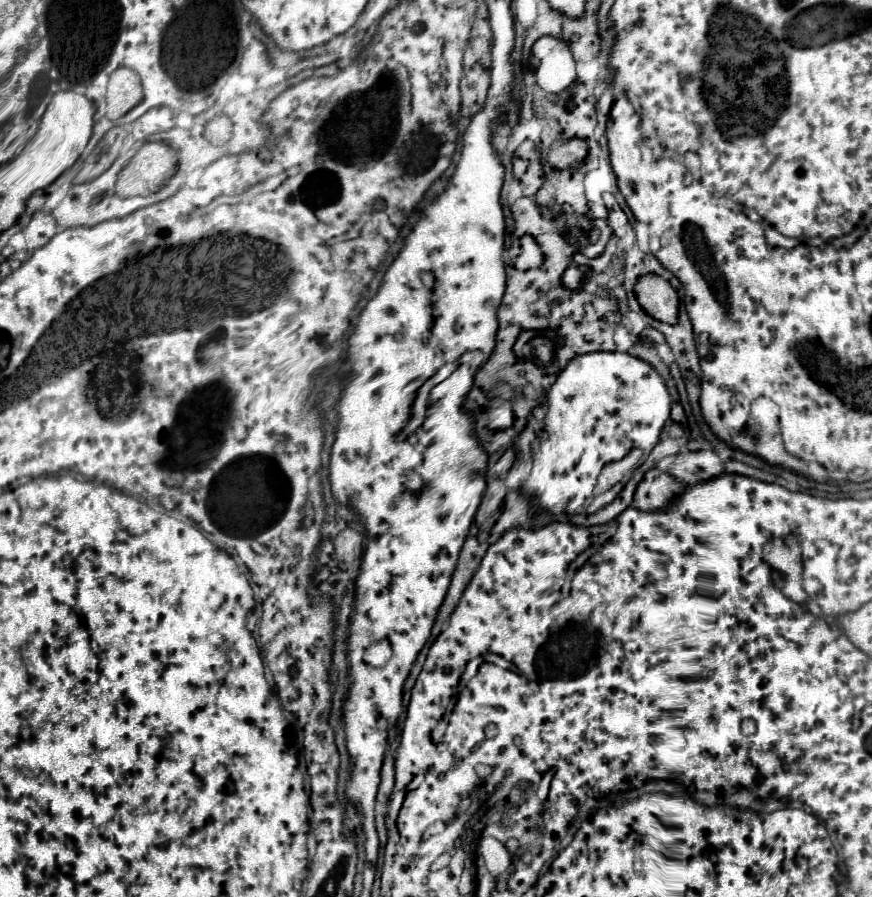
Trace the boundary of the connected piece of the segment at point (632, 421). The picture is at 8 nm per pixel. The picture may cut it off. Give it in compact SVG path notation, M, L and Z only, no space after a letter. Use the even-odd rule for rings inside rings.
M586 353L574 357L566 369L558 373L546 391L544 407L544 421L549 421L549 433L541 433L541 441L545 441L540 443L536 434L539 425L532 419L514 439L516 461L522 459L532 445L536 446L532 469L522 483L522 491L532 497L538 511L592 515L618 495L616 489L594 495L596 477L602 467L620 461L632 447L640 447L646 455L654 449L670 417L670 395L650 363L628 353Z

